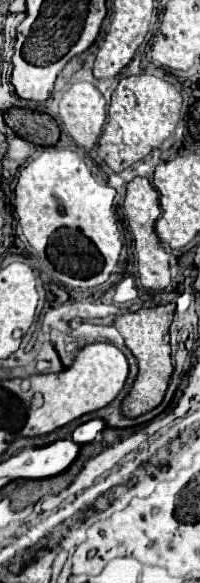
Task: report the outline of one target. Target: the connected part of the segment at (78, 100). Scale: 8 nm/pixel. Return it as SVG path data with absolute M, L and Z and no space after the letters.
M76 82L60 100L60 118L72 140L90 150L96 146L106 122L106 100L90 82Z

